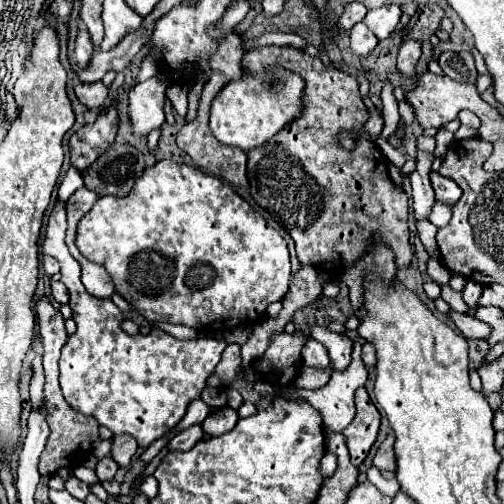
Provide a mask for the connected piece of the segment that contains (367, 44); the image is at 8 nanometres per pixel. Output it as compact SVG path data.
M358 23L358 25L352 27L350 41L352 41L350 49L356 57L368 57L374 51L374 47L378 45L376 35L364 23Z

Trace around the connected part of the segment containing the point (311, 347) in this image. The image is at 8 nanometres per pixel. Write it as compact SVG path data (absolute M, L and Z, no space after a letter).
M308 337L306 339L306 347L302 349L302 363L310 365L310 367L328 367L330 365L330 357L326 355L326 349L322 347L322 343L318 343L316 339Z

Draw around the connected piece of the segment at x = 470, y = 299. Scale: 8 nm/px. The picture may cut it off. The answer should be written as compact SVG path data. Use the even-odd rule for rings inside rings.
M468 281L468 283L466 283L462 297L464 297L464 301L468 303L470 309L476 309L476 303L478 303L482 291L484 291L484 287L482 287L480 283L474 283L474 281Z

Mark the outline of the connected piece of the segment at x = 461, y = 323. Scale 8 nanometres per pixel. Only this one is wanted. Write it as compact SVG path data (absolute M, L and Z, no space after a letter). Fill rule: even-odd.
M450 311L448 315L454 325L462 331L464 337L470 337L470 339L484 339L490 335L490 327L486 327L486 323L478 321L476 317L472 315L464 315L464 313L456 313L456 311Z

